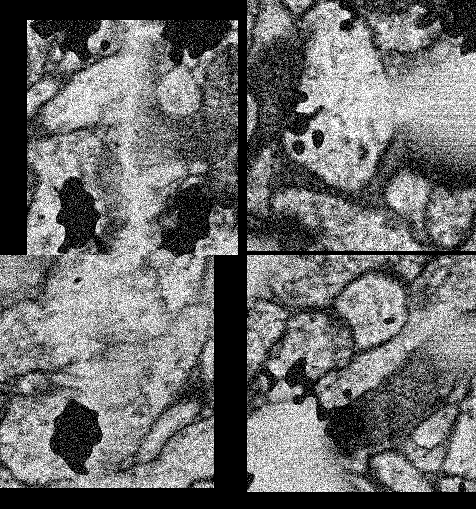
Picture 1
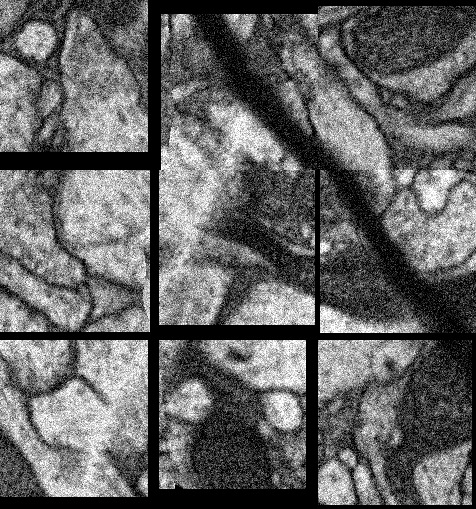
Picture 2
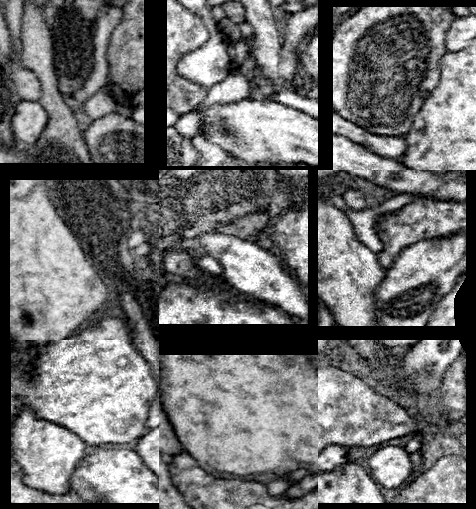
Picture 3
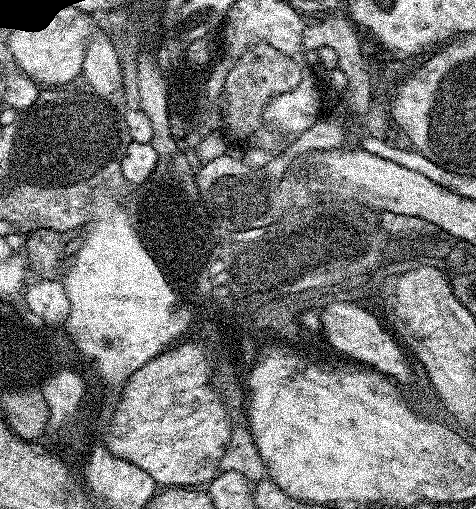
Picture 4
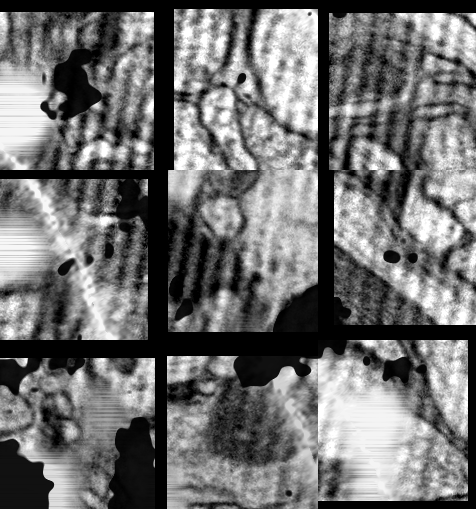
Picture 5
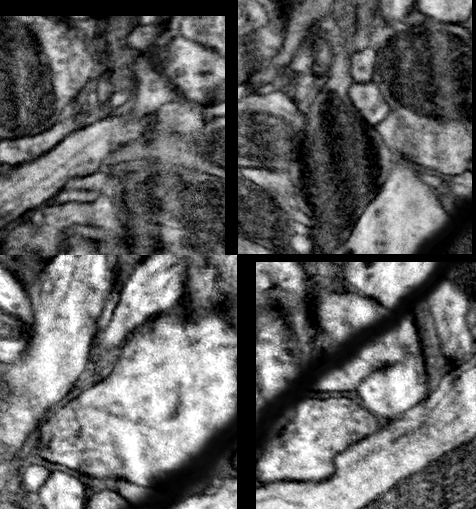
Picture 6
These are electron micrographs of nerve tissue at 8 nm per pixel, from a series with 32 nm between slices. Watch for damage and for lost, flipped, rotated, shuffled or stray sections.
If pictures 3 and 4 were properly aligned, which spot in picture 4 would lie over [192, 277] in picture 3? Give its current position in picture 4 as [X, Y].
[290, 333]

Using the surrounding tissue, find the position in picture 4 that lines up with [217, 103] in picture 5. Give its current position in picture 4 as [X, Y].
[230, 488]

